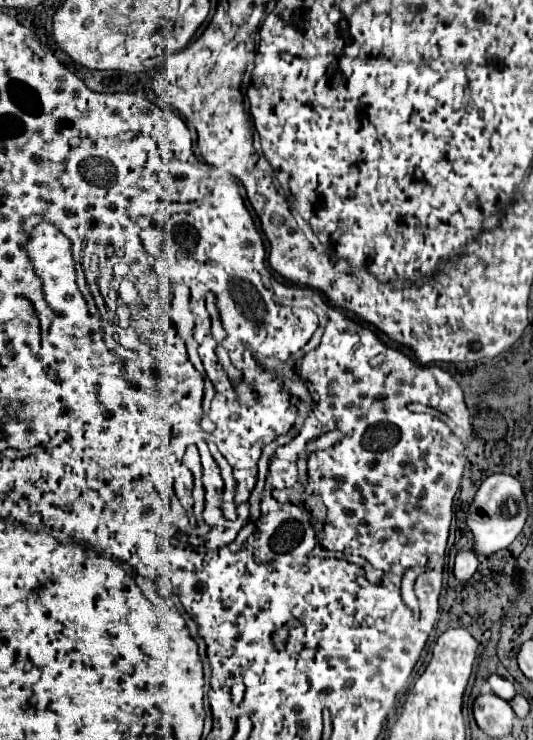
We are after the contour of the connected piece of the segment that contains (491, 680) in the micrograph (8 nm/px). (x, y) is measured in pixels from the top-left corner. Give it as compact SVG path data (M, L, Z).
M490 674L490 676L488 676L488 684L490 684L490 688L494 690L494 694L500 696L500 698L504 698L504 700L514 698L514 694L516 694L514 684L512 684L510 680L498 676L498 674Z

